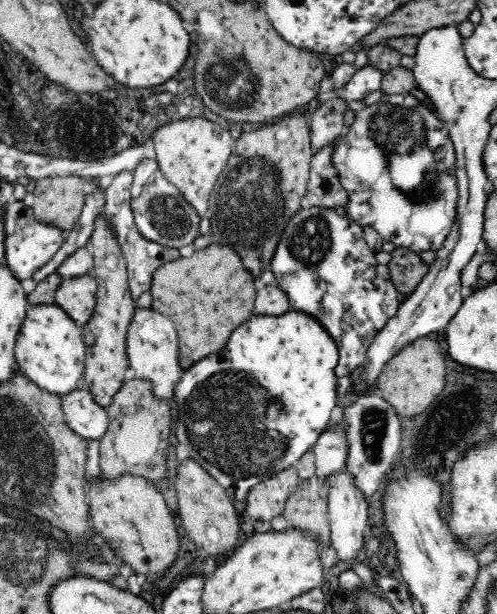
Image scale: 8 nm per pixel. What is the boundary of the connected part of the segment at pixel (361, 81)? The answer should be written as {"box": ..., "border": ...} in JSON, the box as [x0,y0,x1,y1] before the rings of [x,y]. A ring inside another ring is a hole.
{"box":[337,63,384,103],"border":[[[371,63],[355,69],[349,83],[338,92],[337,96],[345,98],[347,103],[352,99],[363,101],[364,96],[381,89],[384,72]]]}

